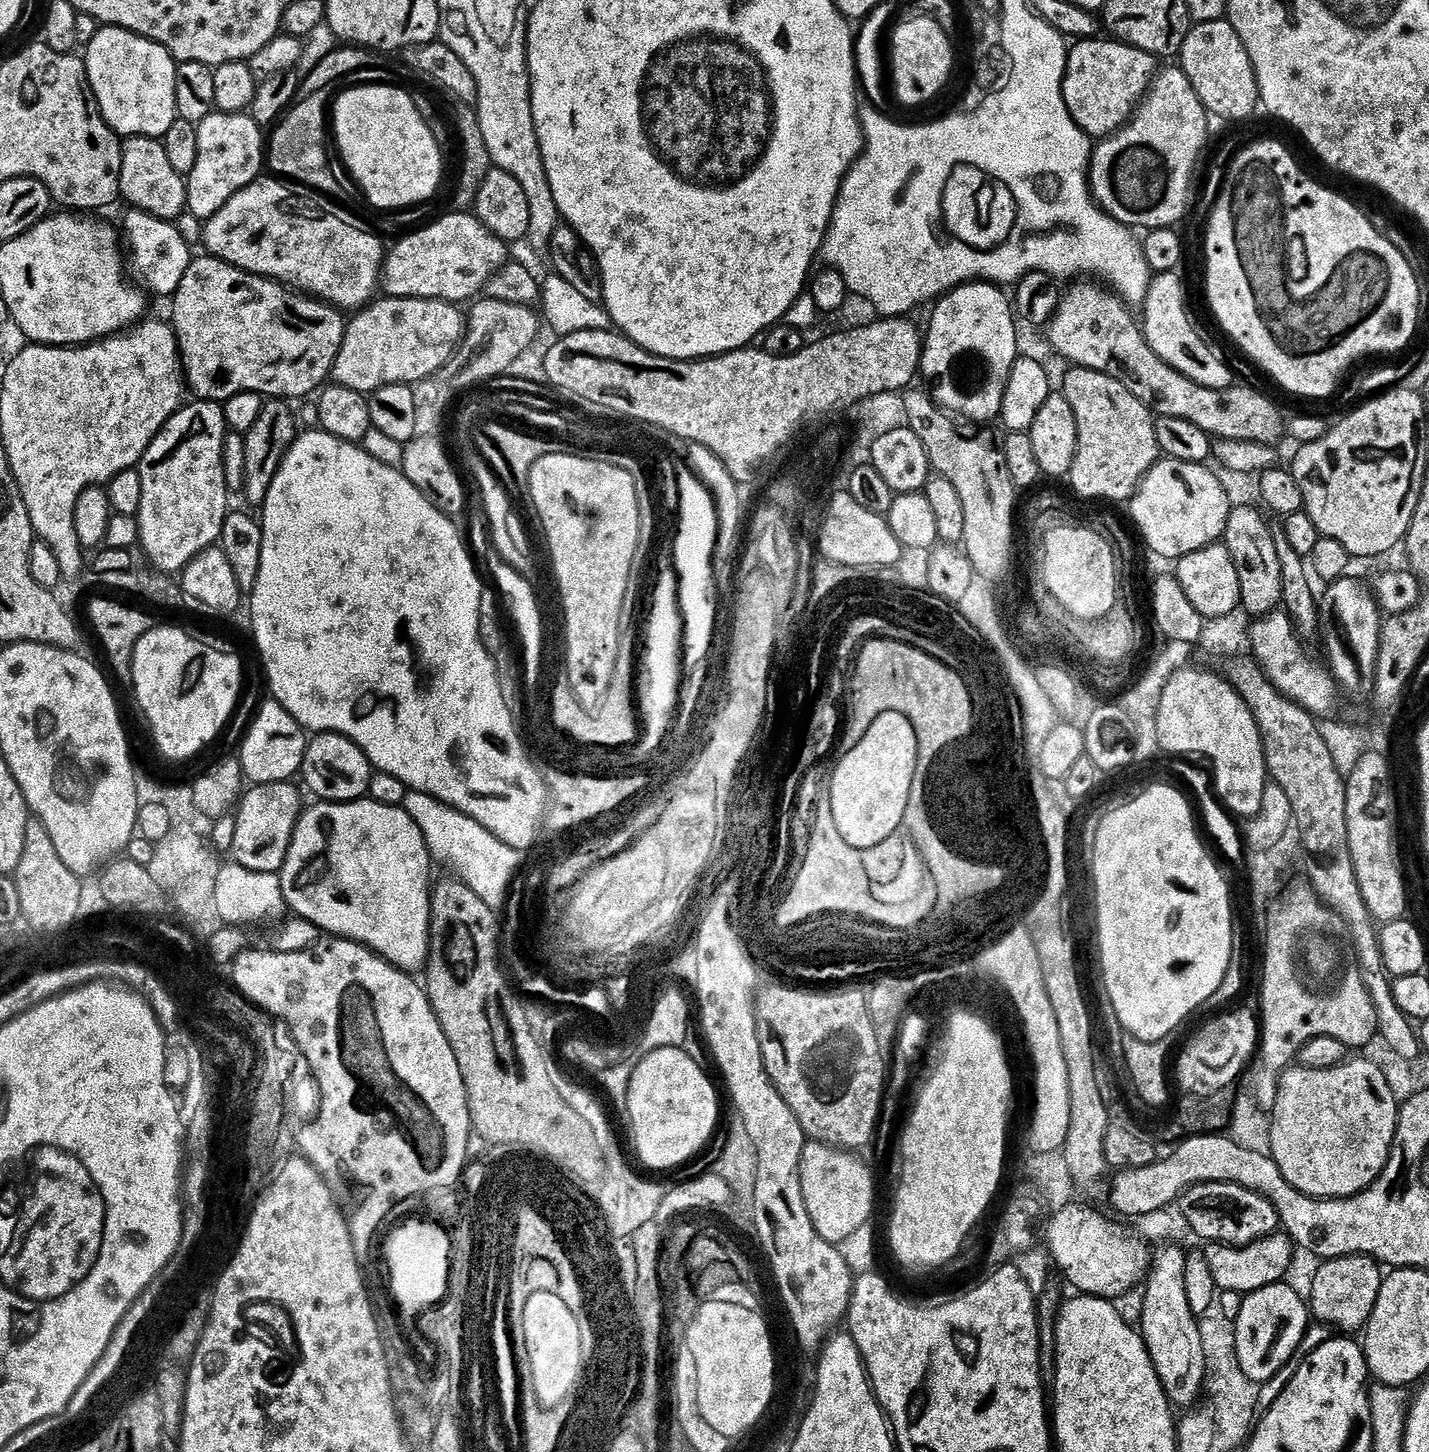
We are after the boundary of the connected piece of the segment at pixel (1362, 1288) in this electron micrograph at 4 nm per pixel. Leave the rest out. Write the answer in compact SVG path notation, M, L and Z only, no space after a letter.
M1353 1254L1340 1256L1337 1260L1325 1260L1319 1266L1321 1268L1312 1276L1311 1315L1332 1328L1341 1328L1344 1331L1341 1333L1359 1333L1374 1310L1374 1302L1378 1302L1381 1265L1373 1257Z

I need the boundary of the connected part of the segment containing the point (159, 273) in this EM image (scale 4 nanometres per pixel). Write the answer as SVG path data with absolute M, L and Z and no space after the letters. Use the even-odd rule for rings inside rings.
M128 210L124 216L124 228L122 227L127 247L128 244L132 247L132 256L130 252L131 271L133 268L140 275L139 283L149 293L152 291L154 295L165 296L165 298L176 295L178 286L182 282L182 278L186 278L186 270L194 259L194 253L188 249L183 234L176 227L177 225L171 220L160 220L156 216L135 210Z

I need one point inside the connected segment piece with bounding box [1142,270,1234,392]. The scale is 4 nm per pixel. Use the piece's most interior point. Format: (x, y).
(1167, 325)

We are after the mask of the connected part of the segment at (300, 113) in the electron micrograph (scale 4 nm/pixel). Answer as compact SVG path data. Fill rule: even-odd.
M332 88L318 90L318 94L310 94L310 98L296 100L283 113L282 119L271 129L271 131L273 130L272 136L270 132L266 140L266 168L267 171L272 171L269 173L273 177L295 182L297 185L305 184L306 187L313 188L316 192L325 192L328 196L339 194L340 180L338 177L332 176L332 160L328 157L328 148L330 152L330 105L333 100L334 92Z

